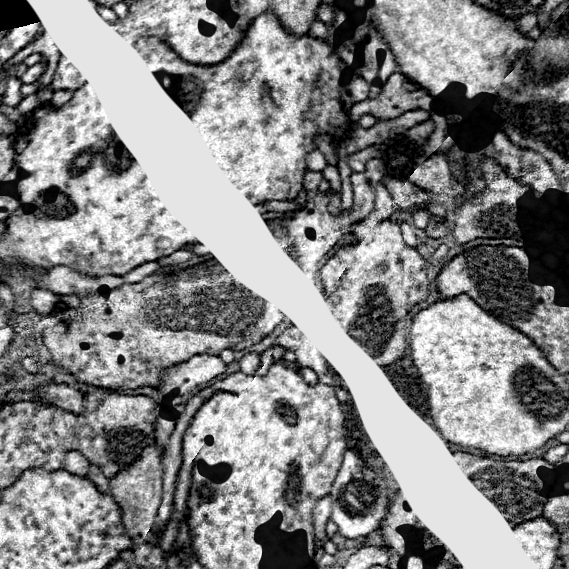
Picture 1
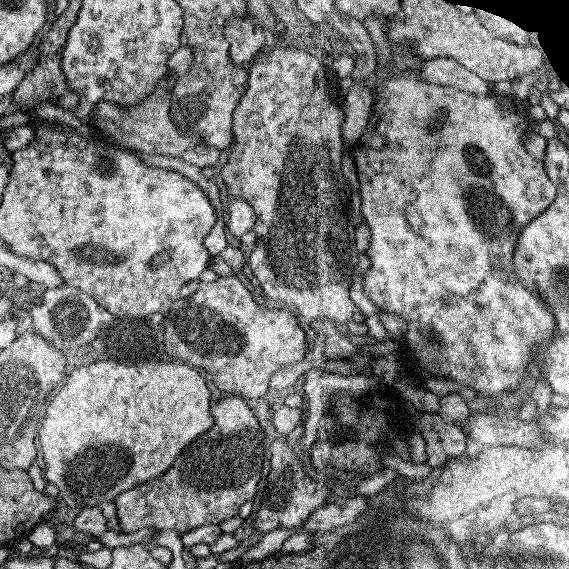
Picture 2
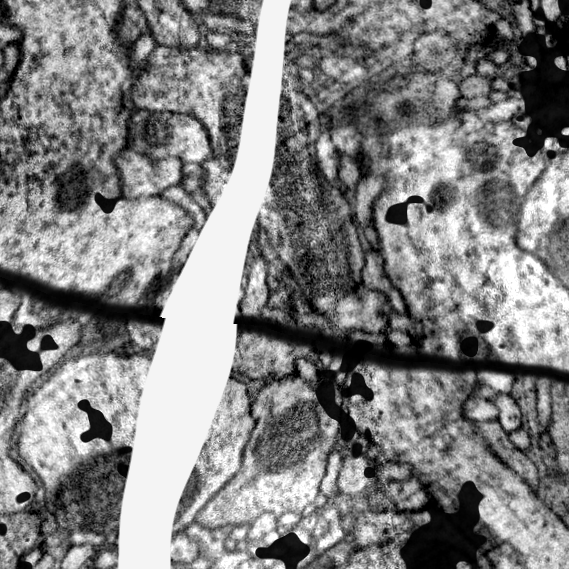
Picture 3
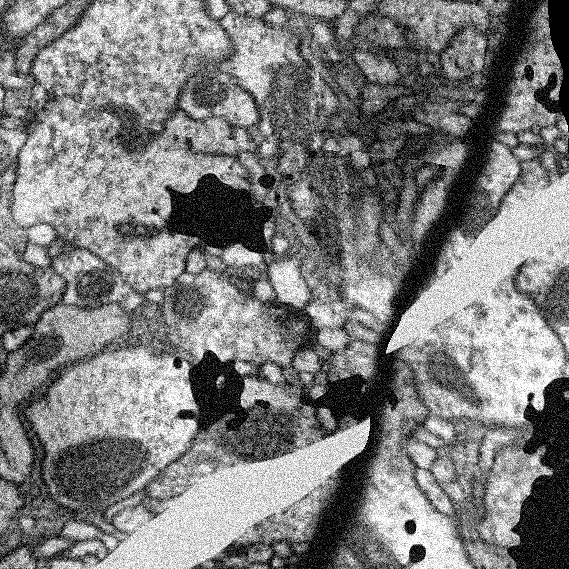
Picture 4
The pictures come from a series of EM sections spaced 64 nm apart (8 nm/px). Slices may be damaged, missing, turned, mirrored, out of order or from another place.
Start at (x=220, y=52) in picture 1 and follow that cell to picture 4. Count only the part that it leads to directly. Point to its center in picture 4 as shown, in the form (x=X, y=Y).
(x=555, y=276)

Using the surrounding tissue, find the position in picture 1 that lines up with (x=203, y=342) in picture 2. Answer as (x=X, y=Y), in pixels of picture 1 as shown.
(x=382, y=329)

